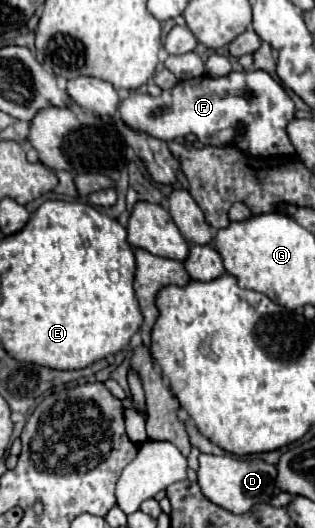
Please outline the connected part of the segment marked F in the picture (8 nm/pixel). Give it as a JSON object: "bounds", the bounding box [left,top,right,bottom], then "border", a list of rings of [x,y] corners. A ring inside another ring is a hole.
{"bounds":[119,70,295,158],"border":[[[261,70],[229,72],[221,78],[201,76],[185,82],[181,80],[159,96],[135,92],[121,102],[119,112],[127,126],[147,132],[159,140],[175,140],[195,134],[203,146],[235,146],[249,156],[277,158],[295,154],[285,130],[295,118],[295,104],[283,86]]]}

